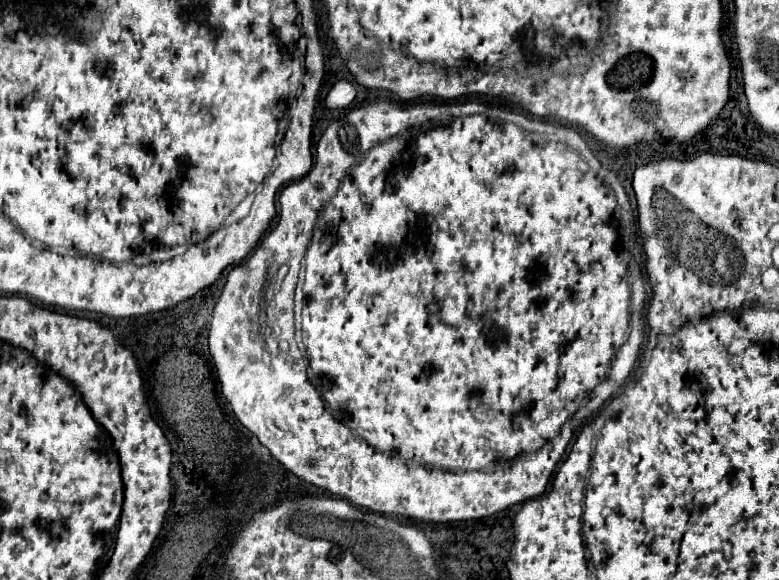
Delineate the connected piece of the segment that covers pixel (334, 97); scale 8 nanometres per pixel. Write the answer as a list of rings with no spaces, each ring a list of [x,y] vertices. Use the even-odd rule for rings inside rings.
[[[340,80],[332,86],[332,90],[328,92],[328,96],[324,98],[324,104],[328,110],[338,110],[338,108],[346,108],[356,96],[356,88],[350,80]]]

